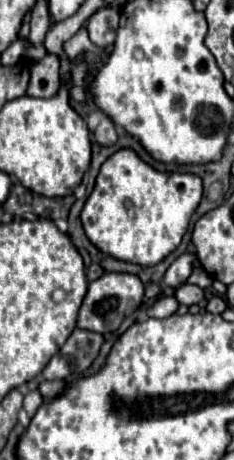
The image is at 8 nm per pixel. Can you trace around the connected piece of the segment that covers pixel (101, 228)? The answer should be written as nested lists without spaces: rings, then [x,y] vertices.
[[[119,150],[103,162],[95,188],[81,210],[83,230],[103,254],[141,266],[155,266],[181,244],[201,192],[203,184],[195,174],[157,172],[133,150]]]

